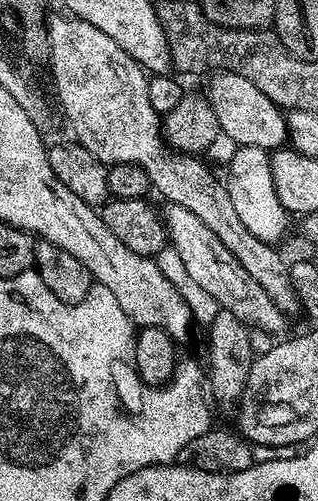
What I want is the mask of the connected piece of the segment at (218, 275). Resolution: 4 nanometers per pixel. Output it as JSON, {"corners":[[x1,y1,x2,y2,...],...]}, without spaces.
{"corners":[[168,203,164,208,162,218,168,232,168,243,177,251,187,273,216,299,221,308,238,309,243,303,249,303,258,293,256,281,231,255,229,249,222,245,222,241,202,223,201,218,182,205]]}

